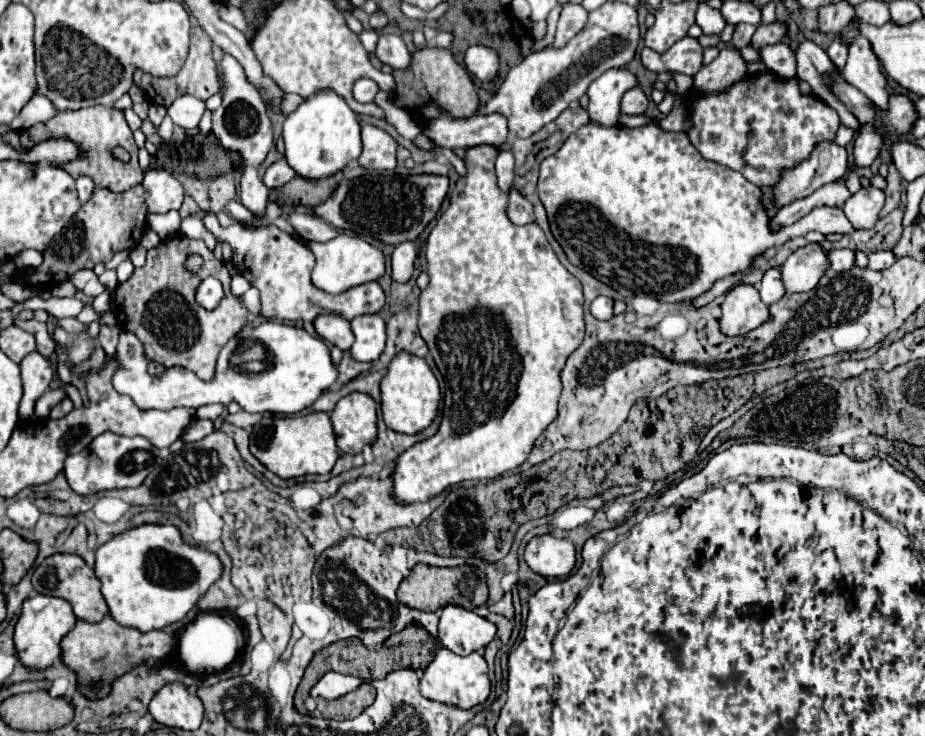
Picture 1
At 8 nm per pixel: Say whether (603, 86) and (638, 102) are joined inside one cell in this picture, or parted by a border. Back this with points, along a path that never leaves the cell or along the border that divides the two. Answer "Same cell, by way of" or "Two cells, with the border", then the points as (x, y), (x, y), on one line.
Two cells, with the border (621, 112), (621, 100), (624, 96), (624, 93), (626, 93), (626, 91), (629, 91), (630, 89), (634, 89), (634, 87), (640, 86)

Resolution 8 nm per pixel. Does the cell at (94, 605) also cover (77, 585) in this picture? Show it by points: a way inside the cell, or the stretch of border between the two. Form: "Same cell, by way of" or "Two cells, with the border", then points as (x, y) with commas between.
Same cell, by way of (80, 598)

